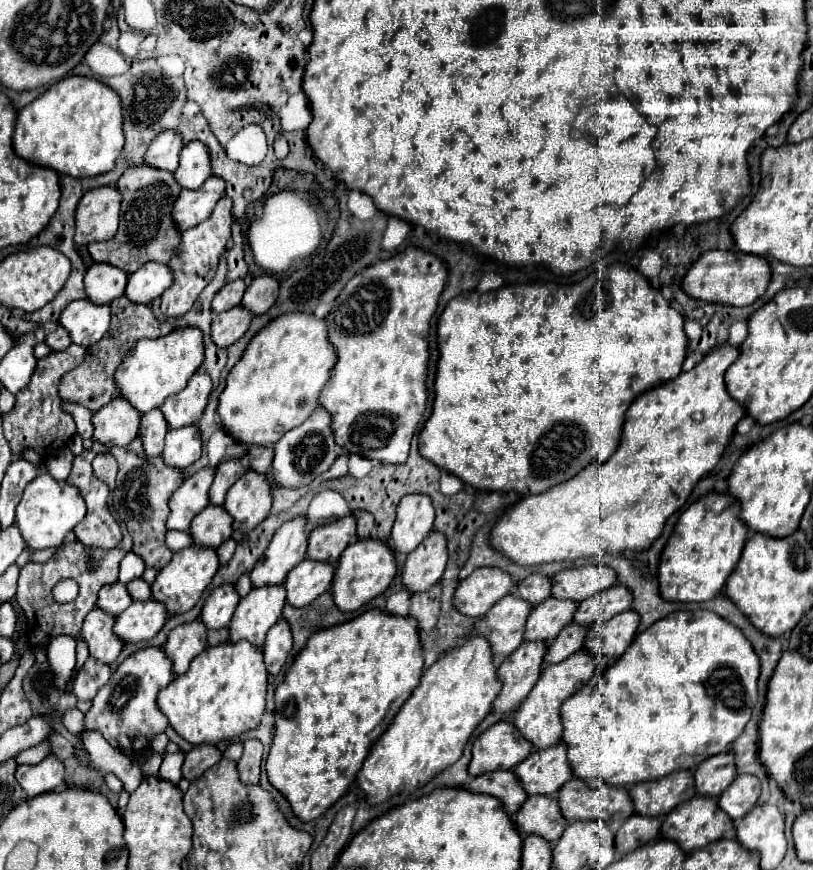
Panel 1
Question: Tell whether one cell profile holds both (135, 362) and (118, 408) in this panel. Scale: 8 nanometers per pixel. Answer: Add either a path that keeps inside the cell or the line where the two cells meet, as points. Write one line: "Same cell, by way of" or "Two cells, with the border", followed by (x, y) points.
Two cells, with the border (119, 396), (123, 397), (126, 401), (128, 401), (128, 403), (132, 405), (132, 407), (139, 414), (141, 414)

